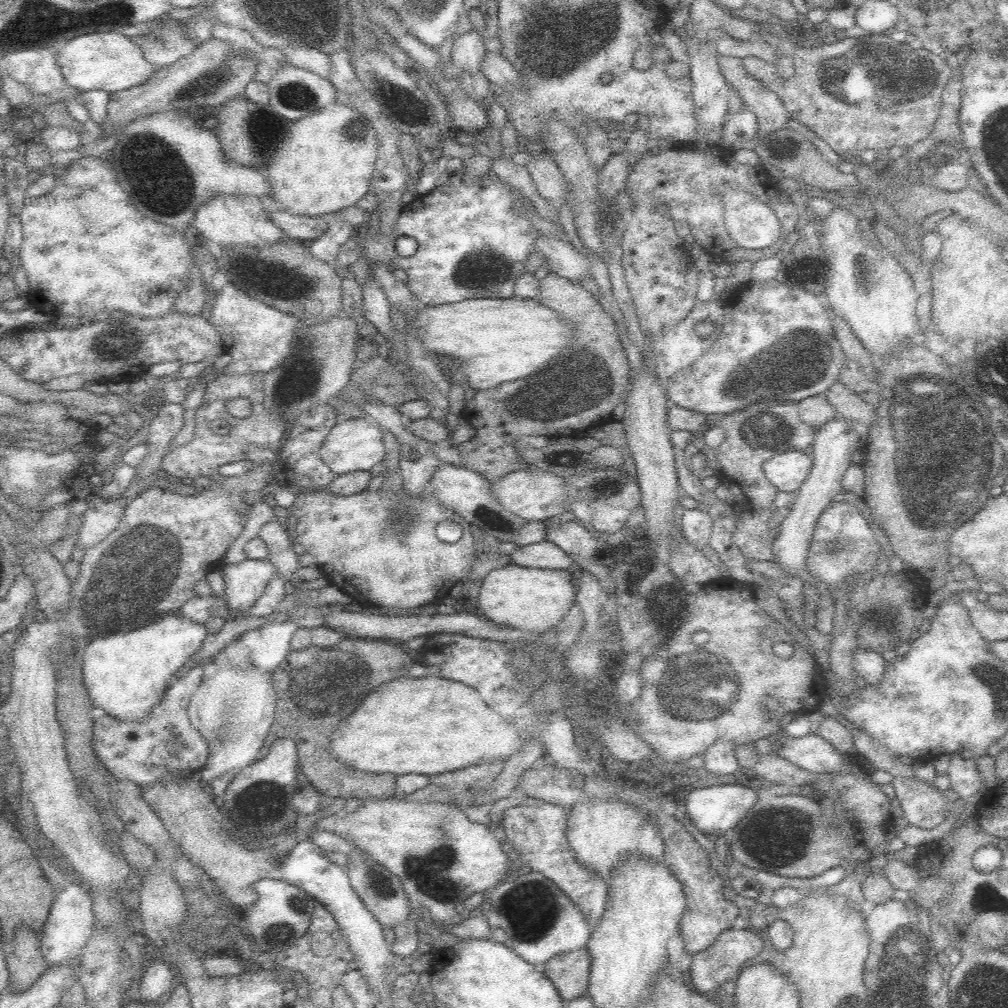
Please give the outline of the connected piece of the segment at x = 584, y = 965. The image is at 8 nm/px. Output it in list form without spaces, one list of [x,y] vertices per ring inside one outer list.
[[[578,948],[572,952],[564,952],[560,956],[552,956],[552,960],[544,966],[544,976],[552,980],[562,1000],[576,1000],[580,996],[588,996],[590,984],[590,968],[592,956],[588,948]]]

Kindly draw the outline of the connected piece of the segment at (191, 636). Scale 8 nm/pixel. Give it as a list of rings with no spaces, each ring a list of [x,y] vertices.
[[[176,614],[176,616],[160,618],[158,622],[152,622],[144,628],[138,628],[136,634],[112,634],[112,636],[96,638],[88,642],[84,654],[80,654],[80,664],[82,664],[84,684],[94,708],[102,708],[110,716],[120,718],[122,722],[144,720],[154,710],[154,706],[164,698],[164,692],[170,688],[172,680],[176,680],[176,676],[182,672],[184,664],[192,660],[192,656],[196,656],[198,648],[204,646],[206,636],[208,632],[202,624],[196,624]]]

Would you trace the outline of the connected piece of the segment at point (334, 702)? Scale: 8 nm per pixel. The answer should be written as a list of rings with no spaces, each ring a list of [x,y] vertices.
[[[342,638],[340,644],[336,644],[334,648],[318,648],[318,646],[308,646],[306,650],[300,652],[290,652],[288,658],[284,660],[284,664],[280,664],[280,668],[272,670],[272,684],[278,696],[276,702],[276,720],[270,728],[270,738],[264,742],[258,760],[266,758],[270,754],[270,746],[280,740],[280,738],[290,738],[296,742],[298,746],[298,766],[302,770],[302,778],[304,784],[308,782],[310,786],[314,786],[314,790],[318,790],[322,796],[330,796],[330,798],[346,798],[352,804],[356,802],[364,802],[368,798],[388,798],[388,796],[396,796],[396,776],[376,776],[376,774],[368,774],[368,772],[358,772],[356,768],[348,768],[344,764],[340,764],[340,760],[336,760],[336,756],[332,756],[330,752],[330,740],[332,734],[336,732],[336,728],[360,706],[360,700],[364,700],[364,696],[368,696],[370,692],[374,692],[376,688],[380,688],[382,684],[388,684],[390,680],[402,678],[402,676],[410,676],[410,670],[414,668],[416,660],[408,654],[406,646],[394,644],[394,642],[386,642],[386,640],[358,640],[358,638]]]

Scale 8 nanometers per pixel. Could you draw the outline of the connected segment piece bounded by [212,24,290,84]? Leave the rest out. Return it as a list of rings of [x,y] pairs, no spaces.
[[[216,24],[212,30],[212,38],[226,40],[236,52],[244,52],[244,54],[252,56],[254,60],[258,60],[260,64],[256,66],[258,72],[254,76],[254,80],[258,80],[258,82],[266,84],[280,68],[290,66],[284,56],[284,50],[262,46],[260,42],[256,42],[256,38],[248,30],[242,30],[238,26]]]

